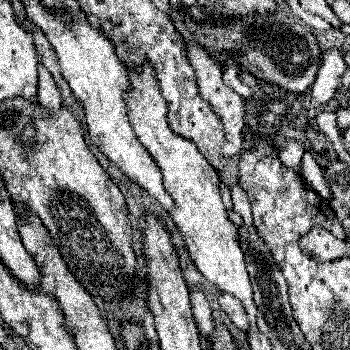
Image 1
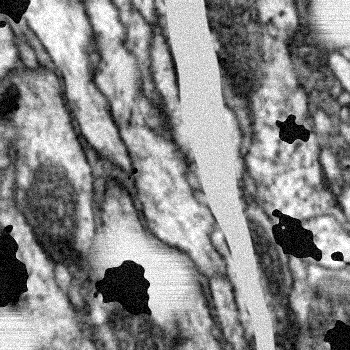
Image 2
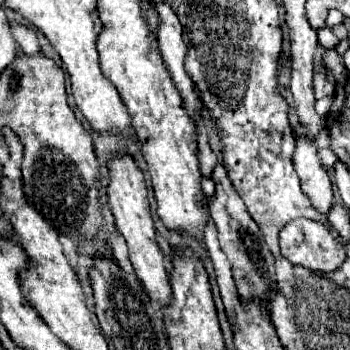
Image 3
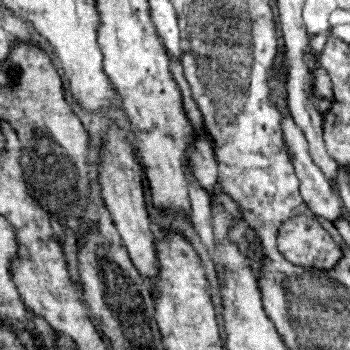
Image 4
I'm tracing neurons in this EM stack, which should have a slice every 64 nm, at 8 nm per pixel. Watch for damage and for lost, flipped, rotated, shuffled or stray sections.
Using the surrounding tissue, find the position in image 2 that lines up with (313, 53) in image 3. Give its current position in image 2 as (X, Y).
(326, 49)

